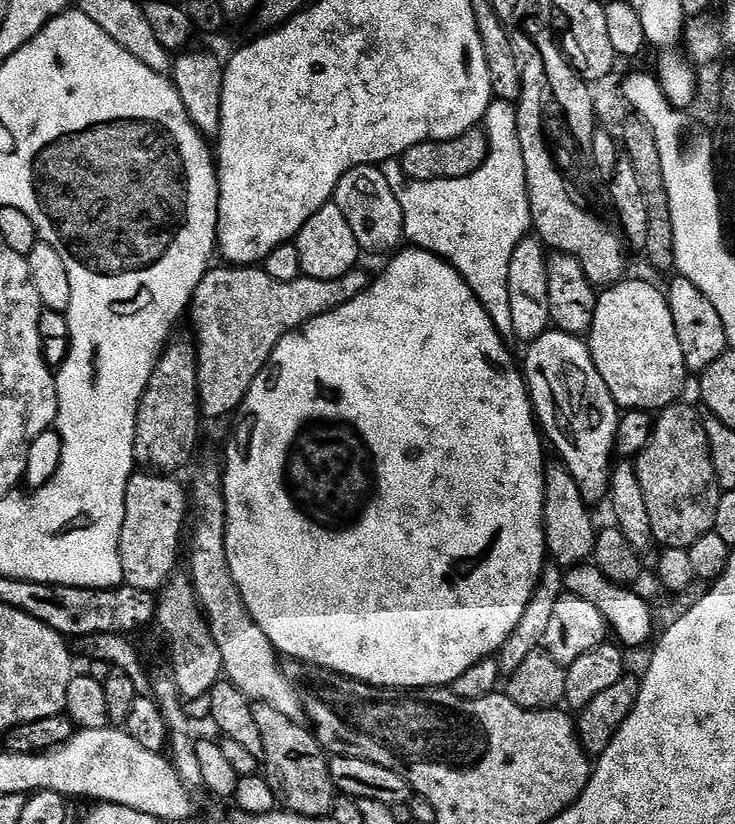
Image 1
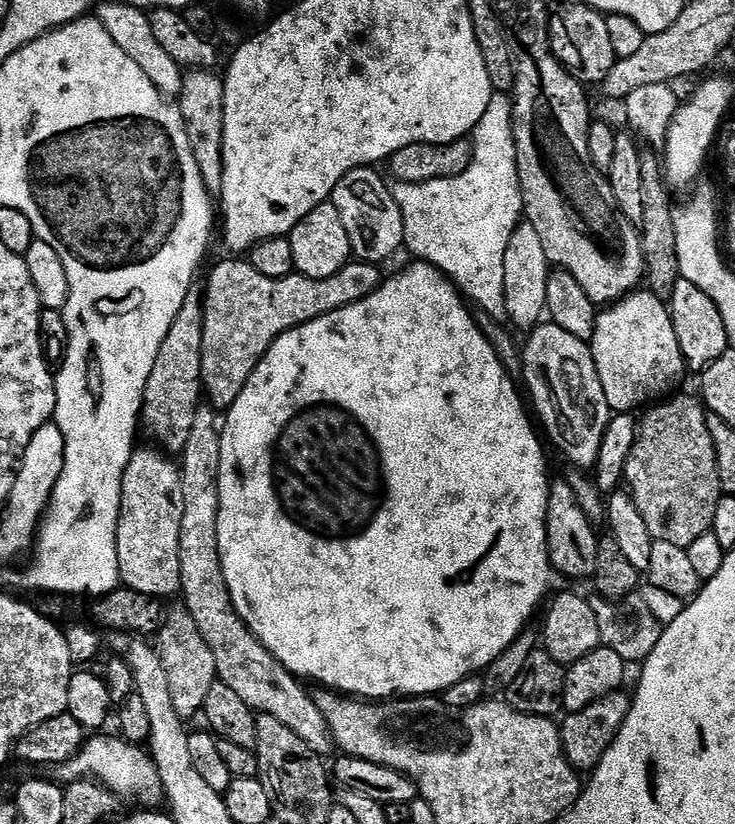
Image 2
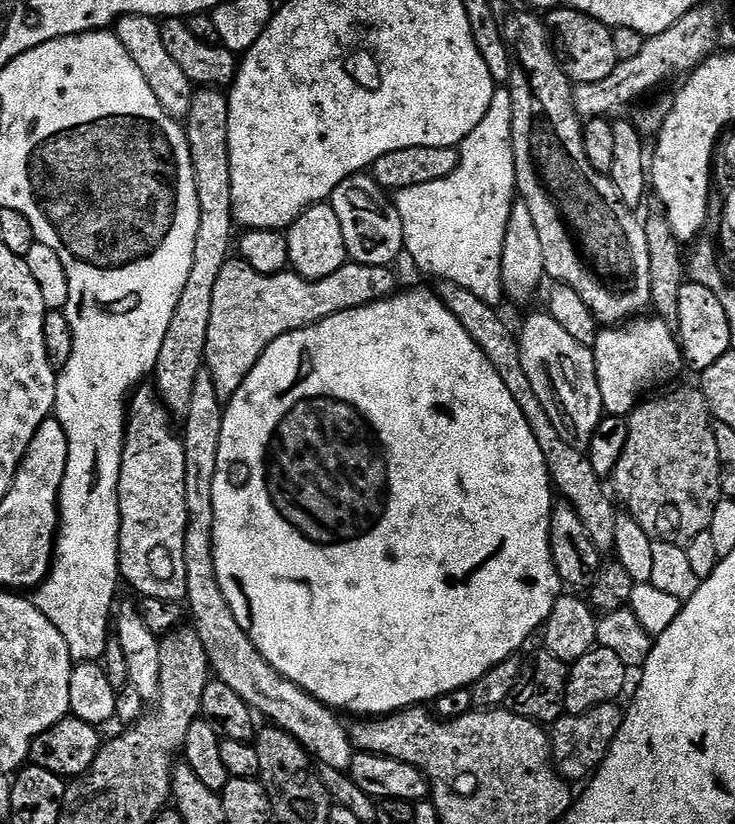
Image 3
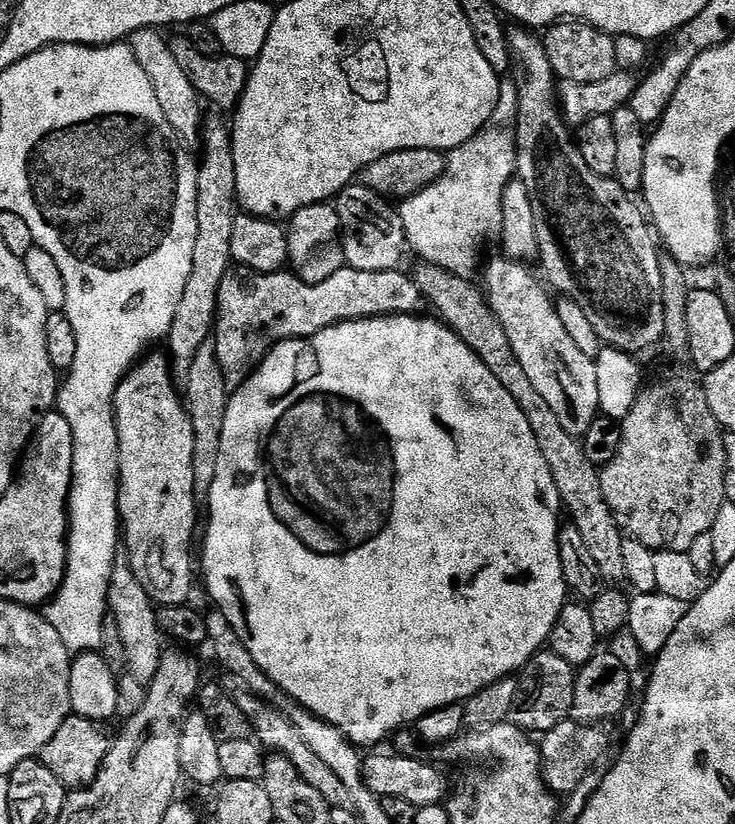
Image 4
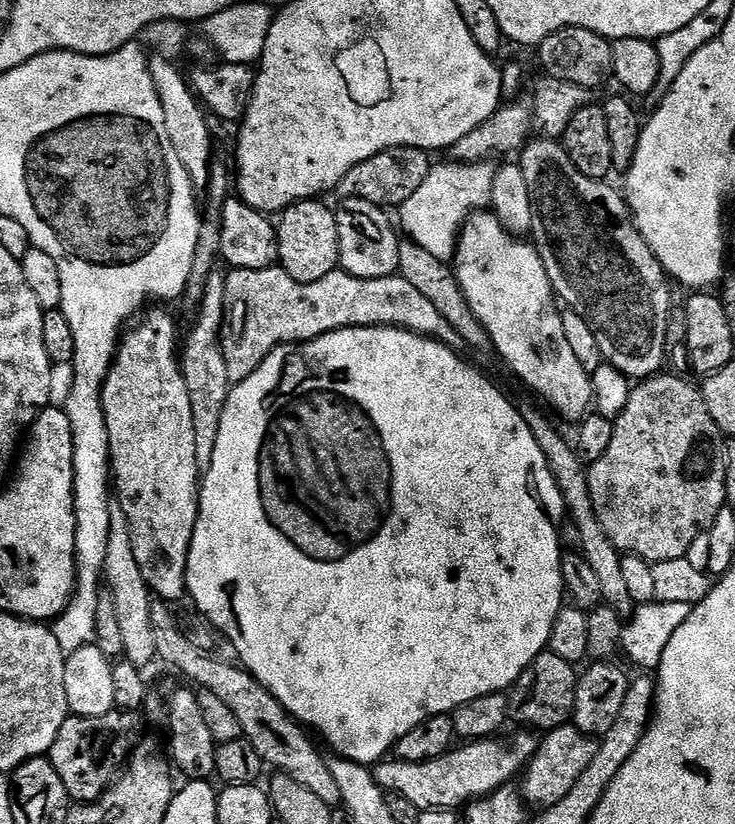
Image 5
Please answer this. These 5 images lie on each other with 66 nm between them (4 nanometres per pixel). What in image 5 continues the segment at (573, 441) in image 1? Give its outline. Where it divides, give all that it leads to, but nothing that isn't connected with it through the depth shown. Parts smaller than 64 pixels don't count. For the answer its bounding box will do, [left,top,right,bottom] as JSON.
[454,210,594,422]

